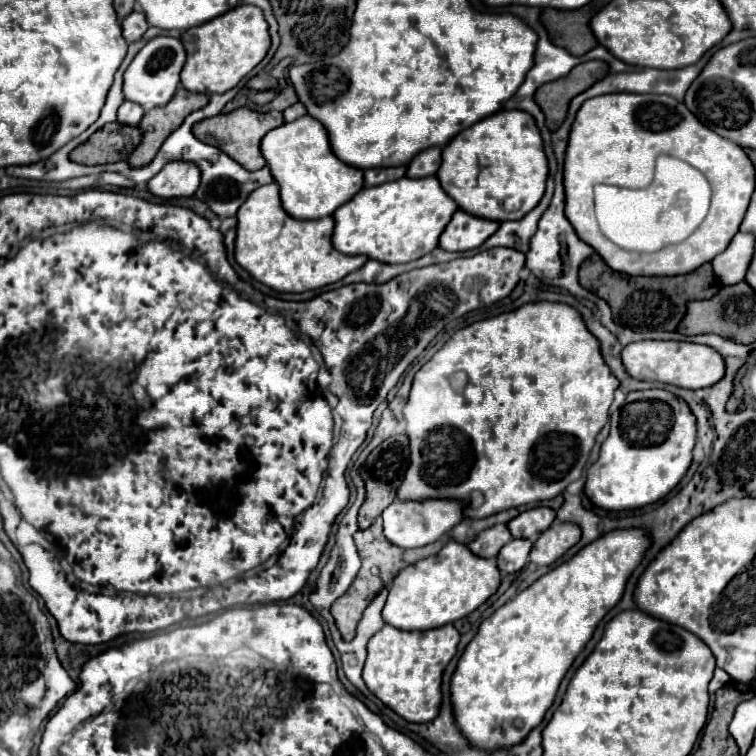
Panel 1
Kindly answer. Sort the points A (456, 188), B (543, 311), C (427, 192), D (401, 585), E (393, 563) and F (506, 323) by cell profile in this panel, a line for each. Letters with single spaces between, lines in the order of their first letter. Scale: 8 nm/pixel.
A
B F
C
D
E

